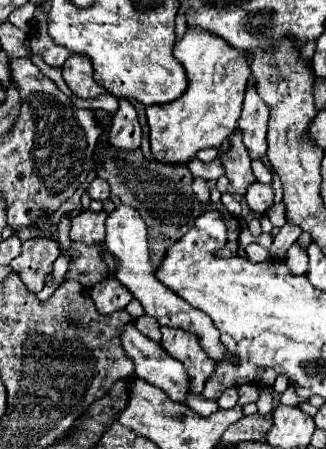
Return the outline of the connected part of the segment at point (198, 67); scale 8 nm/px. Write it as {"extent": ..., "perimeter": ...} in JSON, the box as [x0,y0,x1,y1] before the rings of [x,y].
{"extent":[147,28,251,164],"perimeter":[[[187,28],[185,36],[175,44],[175,58],[185,66],[189,86],[177,102],[149,106],[147,122],[155,160],[187,164],[199,150],[219,148],[221,142],[235,132],[251,70],[249,56],[243,50],[235,50],[223,38],[201,28]]]}

